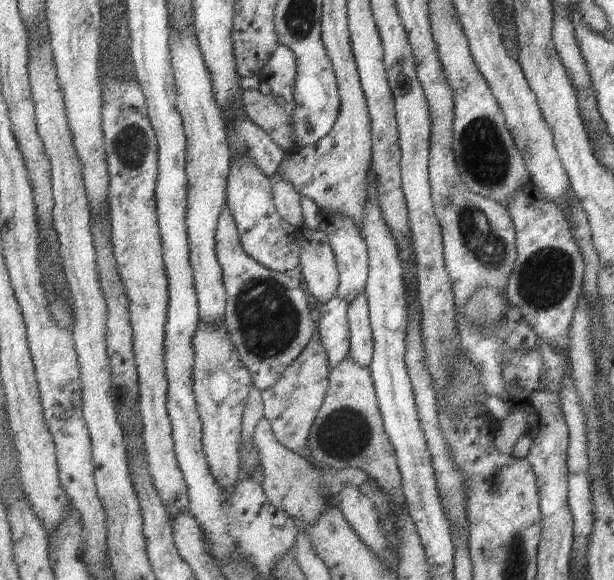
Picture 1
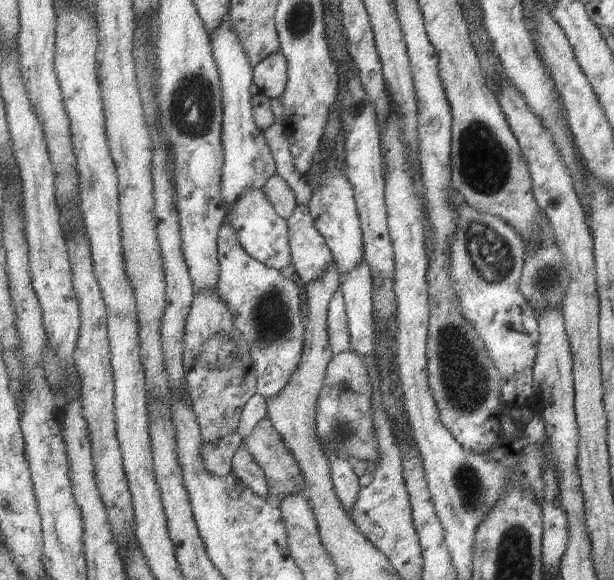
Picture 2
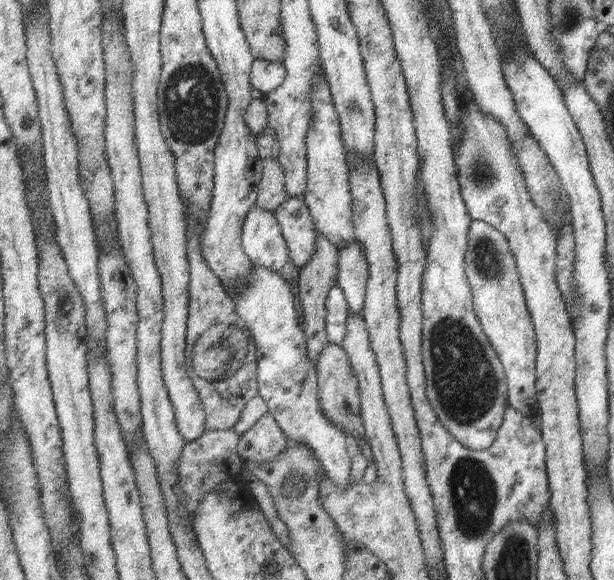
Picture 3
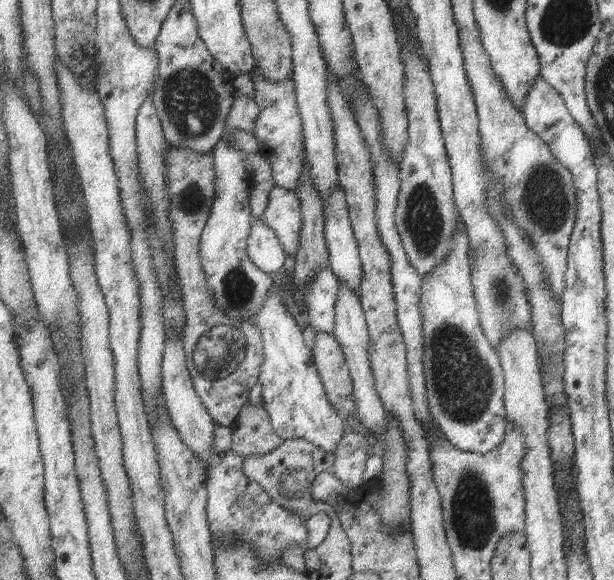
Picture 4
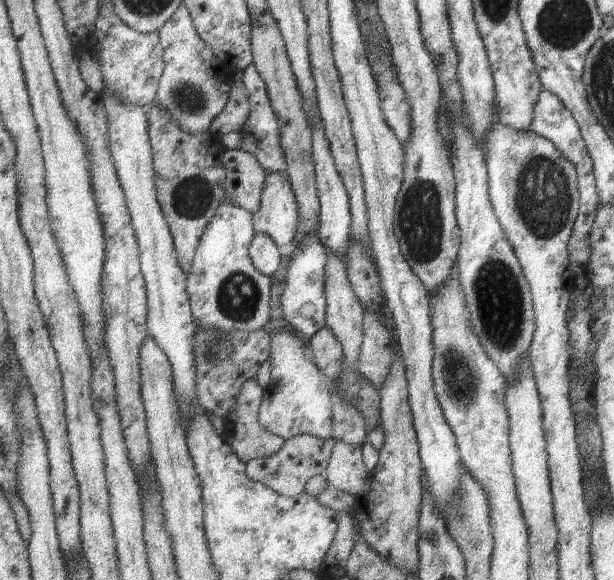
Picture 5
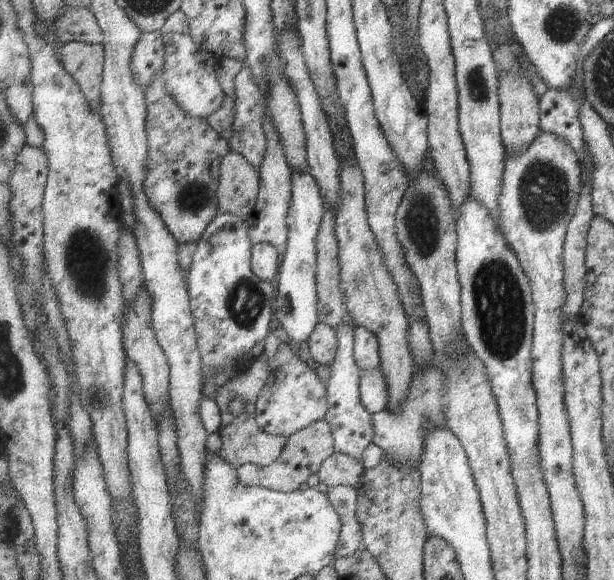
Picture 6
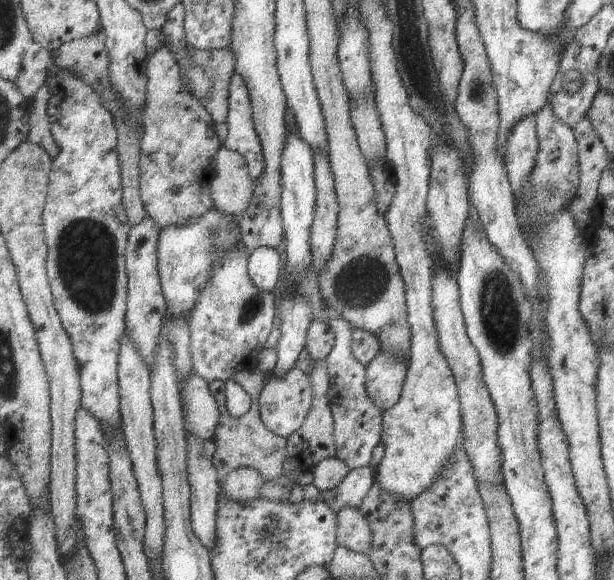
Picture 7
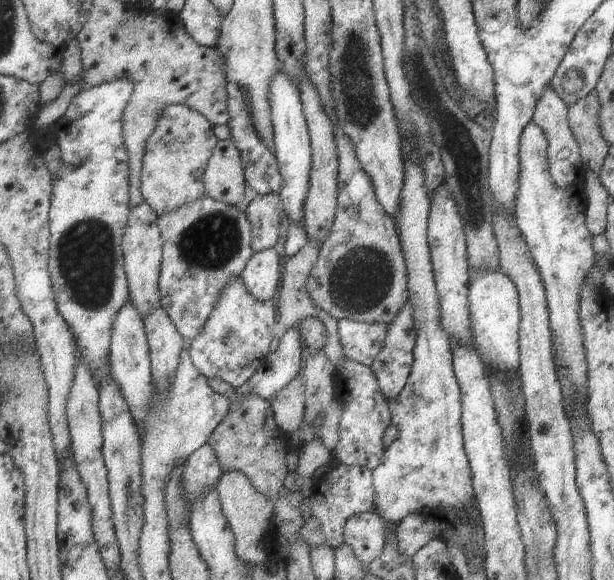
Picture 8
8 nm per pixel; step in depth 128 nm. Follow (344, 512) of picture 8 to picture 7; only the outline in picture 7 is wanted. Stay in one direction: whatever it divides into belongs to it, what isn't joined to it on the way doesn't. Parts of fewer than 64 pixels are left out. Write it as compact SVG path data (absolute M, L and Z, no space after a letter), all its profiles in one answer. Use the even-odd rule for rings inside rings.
M371 467L353 469L336 488L338 492L336 498L327 504L335 512L339 512L341 508L344 509L347 504L360 508L360 504L368 495L376 478L377 472Z

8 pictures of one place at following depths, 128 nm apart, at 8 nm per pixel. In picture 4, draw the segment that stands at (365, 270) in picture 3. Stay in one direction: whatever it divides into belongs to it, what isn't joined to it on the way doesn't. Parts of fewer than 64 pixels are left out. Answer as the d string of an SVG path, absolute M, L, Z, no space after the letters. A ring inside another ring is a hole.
M338 190L327 201L325 208L325 236L332 254L330 267L343 285L359 294L364 280L364 264L360 257L360 246L350 219L345 191Z

